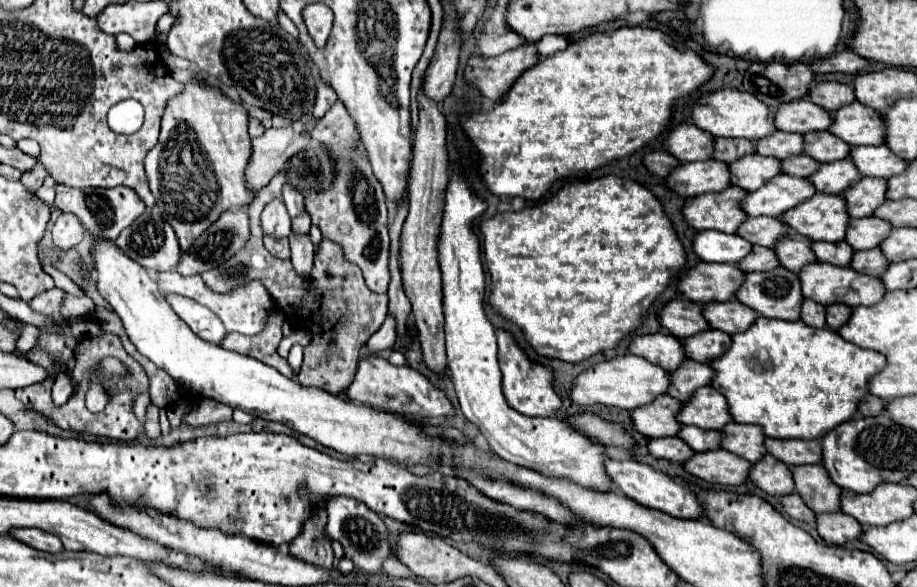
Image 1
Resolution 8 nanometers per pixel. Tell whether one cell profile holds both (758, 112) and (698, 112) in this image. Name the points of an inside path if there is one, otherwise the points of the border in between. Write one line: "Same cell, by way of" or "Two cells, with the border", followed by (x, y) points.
Same cell, by way of (711, 127)

